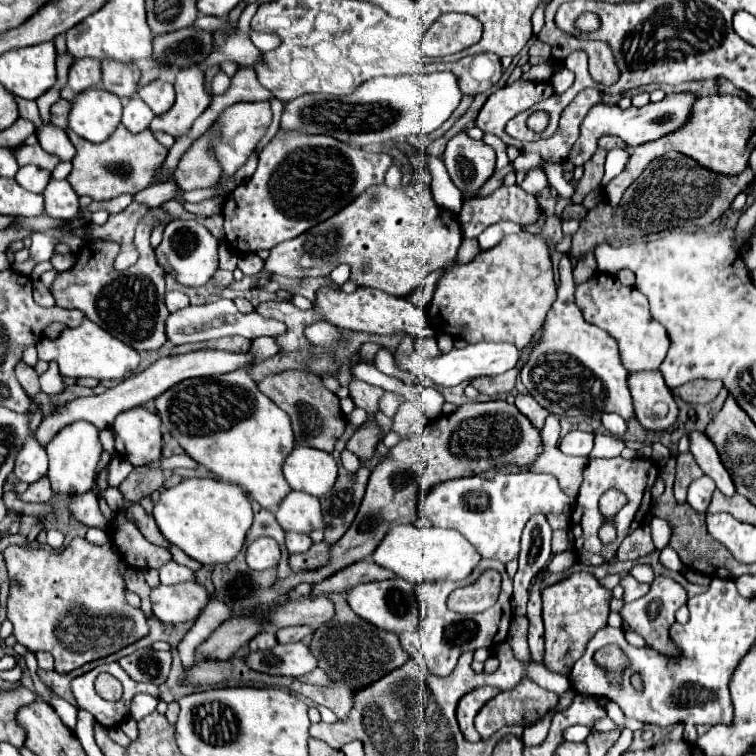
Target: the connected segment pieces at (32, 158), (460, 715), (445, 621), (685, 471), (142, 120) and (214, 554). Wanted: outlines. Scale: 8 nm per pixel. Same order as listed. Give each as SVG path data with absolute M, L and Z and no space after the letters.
M39 142L34 145L22 145L16 150L16 160L26 166L26 164L34 164L34 166L40 166L44 170L54 170L56 164L60 162L58 156L54 154L48 154L42 150Z
M482 686L482 688L474 688L472 692L468 692L460 698L460 702L456 706L456 718L458 718L458 724L460 724L460 730L462 730L464 738L468 742L478 742L480 740L480 734L474 728L474 716L484 706L484 702L494 698L498 692L500 692L498 688Z
M484 560L482 564L478 564L476 570L482 572L484 568L494 568L502 574L502 590L500 590L498 602L490 610L480 612L480 614L456 614L446 608L446 596L450 594L452 588L458 588L460 582L426 582L426 584L416 586L416 594L424 608L424 614L422 614L418 628L412 632L412 636L426 660L426 666L436 676L450 674L454 670L458 658L464 652L478 650L478 648L492 648L492 646L504 642L508 636L508 628L510 628L510 620L512 620L512 604L510 604L512 580L508 578L506 568L502 568L502 564L498 564L496 560Z
M690 452L686 454L678 454L678 466L676 466L676 484L674 484L674 496L676 500L682 504L686 502L686 490L690 486L690 482L694 482L696 478L704 476L702 468L696 464L694 456Z
M138 96L130 98L124 106L124 114L122 114L122 124L138 134L142 130L146 130L150 126L150 120L154 118L154 114L150 112L150 108L146 108L146 104L142 104L142 100Z
M188 478L162 490L152 516L166 540L204 566L234 559L242 550L244 536L252 526L252 506L244 490L230 482L212 478Z

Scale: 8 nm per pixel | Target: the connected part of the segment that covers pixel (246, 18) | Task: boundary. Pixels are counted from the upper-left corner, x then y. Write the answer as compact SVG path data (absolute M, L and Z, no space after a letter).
M254 2L245 8L238 22L238 28L240 28L238 34L234 34L232 38L226 38L224 44L210 54L212 58L206 60L206 66L214 66L222 62L234 62L238 66L262 64L262 52L256 46L252 46L252 42L248 40L250 23L258 6L258 2Z

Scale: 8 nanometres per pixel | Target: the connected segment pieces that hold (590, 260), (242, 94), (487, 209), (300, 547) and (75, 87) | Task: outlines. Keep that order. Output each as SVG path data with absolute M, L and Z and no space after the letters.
M586 252L582 258L576 260L576 266L574 266L574 282L584 282L586 278L590 278L592 274L596 272L596 260L594 260L594 254L592 252Z
M238 68L238 72L236 72L234 78L232 78L230 88L228 88L224 94L214 96L214 98L212 98L212 104L210 104L210 106L206 108L206 112L192 124L192 128L190 128L186 134L182 134L182 136L176 138L174 146L170 148L170 154L168 154L168 158L166 158L166 164L164 164L164 170L162 170L162 172L164 172L164 174L172 174L172 172L176 170L180 156L182 156L200 136L204 136L204 132L210 128L210 124L216 120L216 116L218 116L224 108L228 108L228 106L232 106L232 104L236 104L236 102L268 102L268 100L272 100L272 98L274 98L272 92L266 90L266 88L258 82L258 76L256 76L254 68Z
M500 186L494 194L480 200L466 200L460 210L464 238L476 238L488 226L500 220L512 220L528 226L538 216L538 202L520 186Z
M286 532L286 548L290 554L296 552L306 552L310 548L310 536L308 534L298 534L298 532Z
M78 58L68 72L68 82L66 86L60 90L60 96L64 100L72 100L74 94L90 88L90 86L98 86L102 80L102 72L100 72L100 62L94 58Z

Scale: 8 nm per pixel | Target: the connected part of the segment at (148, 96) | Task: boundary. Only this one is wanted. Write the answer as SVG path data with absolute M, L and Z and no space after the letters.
M154 80L138 90L138 96L152 108L156 116L168 112L174 104L174 86L162 80Z

